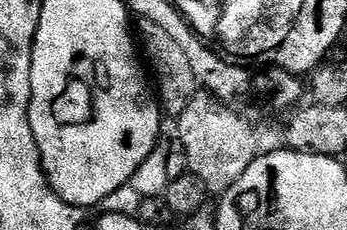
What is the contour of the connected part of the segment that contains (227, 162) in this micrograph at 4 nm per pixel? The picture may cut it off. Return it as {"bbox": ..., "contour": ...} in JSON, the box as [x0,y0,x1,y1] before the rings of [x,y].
{"bbox":[177,102,250,196],"contour":[[[198,102],[191,105],[177,119],[178,142],[182,145],[182,154],[186,157],[186,166],[211,190],[215,196],[226,193],[226,189],[250,167],[250,134],[247,123],[241,122],[236,115],[213,105],[205,106]]]}

